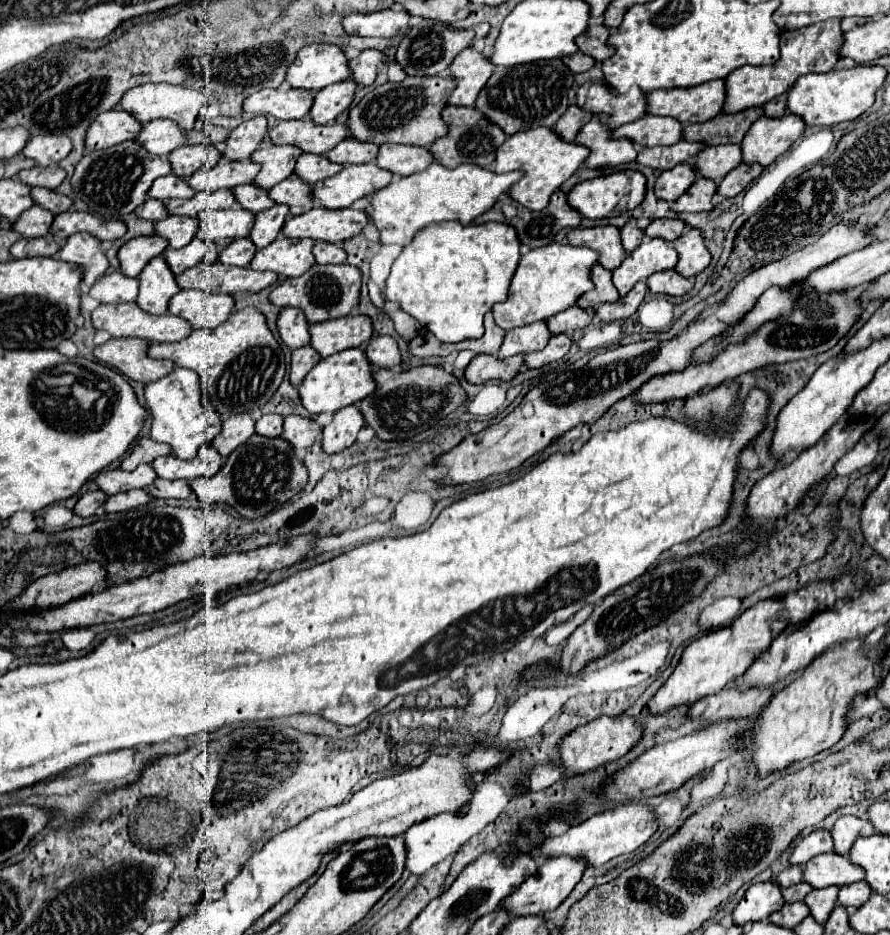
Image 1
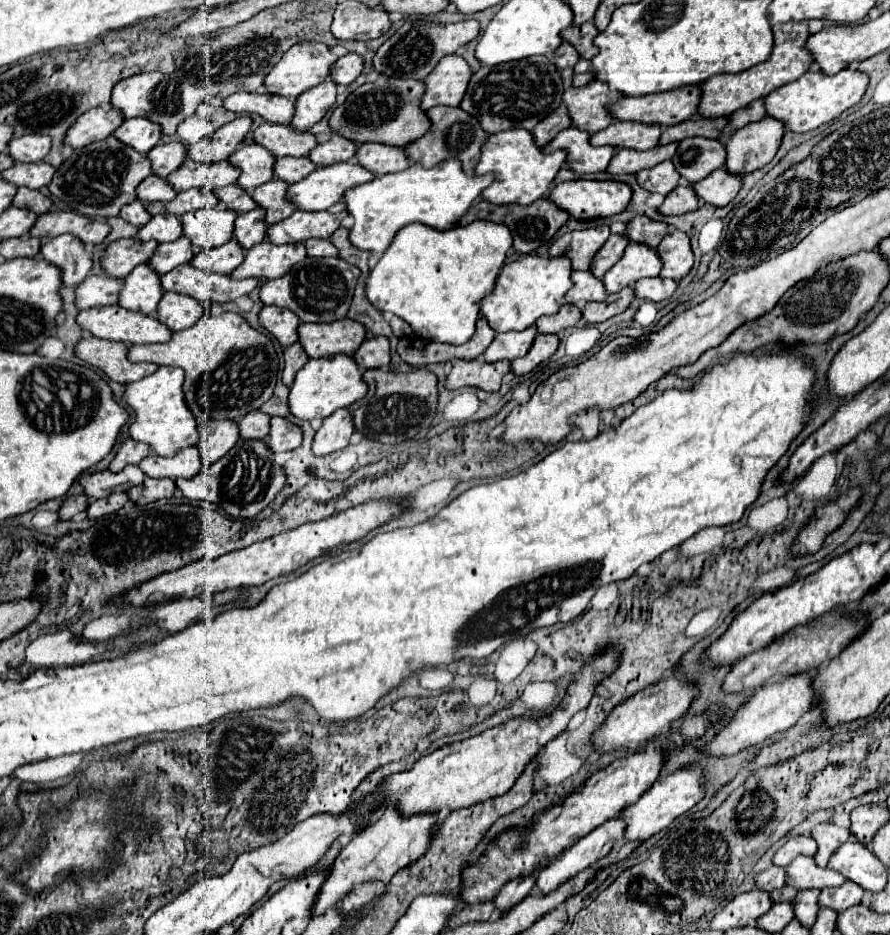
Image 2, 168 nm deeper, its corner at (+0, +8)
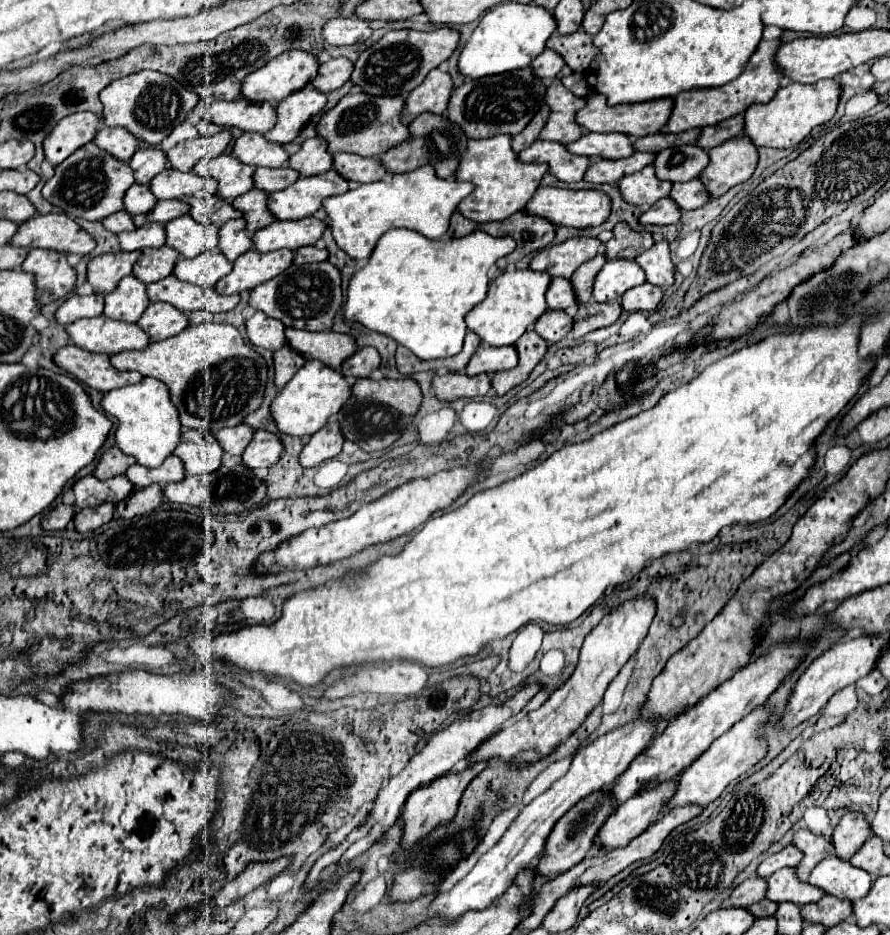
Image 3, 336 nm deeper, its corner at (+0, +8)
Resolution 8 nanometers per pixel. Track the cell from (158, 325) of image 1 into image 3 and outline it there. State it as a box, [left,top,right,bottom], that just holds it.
[66,315,150,355]

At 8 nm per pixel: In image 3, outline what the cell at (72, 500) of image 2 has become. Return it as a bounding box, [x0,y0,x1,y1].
[42,505,74,531]

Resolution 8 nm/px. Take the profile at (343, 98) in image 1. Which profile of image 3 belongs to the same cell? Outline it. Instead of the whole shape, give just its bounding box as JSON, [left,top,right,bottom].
[264,85,326,145]

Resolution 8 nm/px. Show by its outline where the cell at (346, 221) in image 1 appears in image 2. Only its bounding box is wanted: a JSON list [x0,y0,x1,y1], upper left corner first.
[268,211,348,243]

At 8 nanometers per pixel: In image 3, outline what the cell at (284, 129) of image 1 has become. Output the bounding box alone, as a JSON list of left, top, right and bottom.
[232,133,290,167]

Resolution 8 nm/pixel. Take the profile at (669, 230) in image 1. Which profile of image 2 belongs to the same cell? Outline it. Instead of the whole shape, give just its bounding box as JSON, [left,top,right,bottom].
[626,215,668,247]

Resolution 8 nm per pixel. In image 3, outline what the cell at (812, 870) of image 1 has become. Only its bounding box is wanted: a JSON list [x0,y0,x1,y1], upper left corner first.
[766,869,824,905]

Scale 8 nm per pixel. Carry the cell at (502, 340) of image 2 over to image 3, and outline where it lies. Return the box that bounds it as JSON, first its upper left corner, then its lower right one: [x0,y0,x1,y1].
[466,345,516,377]

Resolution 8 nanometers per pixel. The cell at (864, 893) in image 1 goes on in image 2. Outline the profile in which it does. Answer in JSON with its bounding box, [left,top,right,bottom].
[820,881,864,913]

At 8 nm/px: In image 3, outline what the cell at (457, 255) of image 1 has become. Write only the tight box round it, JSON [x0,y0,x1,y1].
[344,229,516,361]

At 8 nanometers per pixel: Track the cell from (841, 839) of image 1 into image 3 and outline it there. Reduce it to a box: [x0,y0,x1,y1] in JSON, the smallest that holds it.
[792,829,832,881]

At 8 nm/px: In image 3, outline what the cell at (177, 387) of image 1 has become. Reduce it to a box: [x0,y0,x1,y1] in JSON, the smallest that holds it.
[100,377,180,469]

